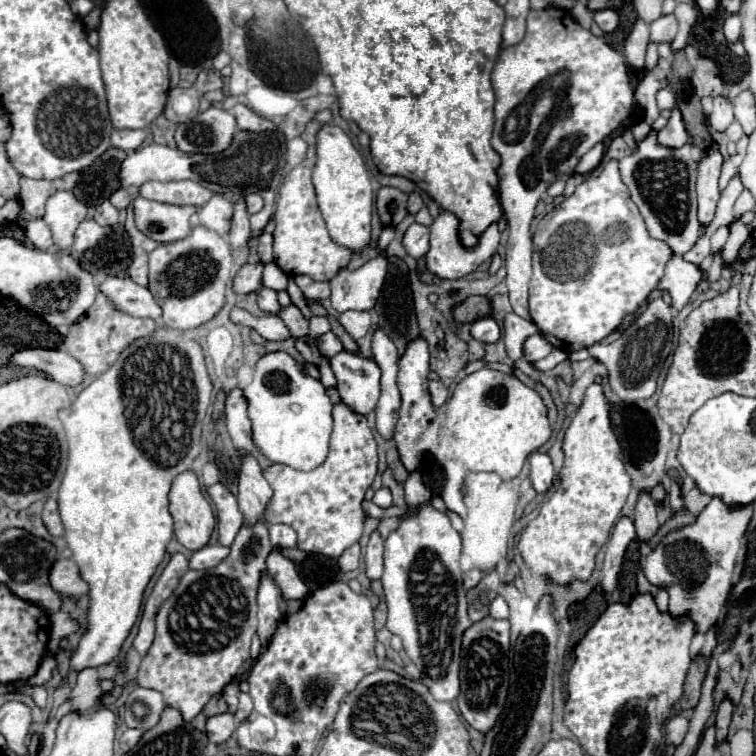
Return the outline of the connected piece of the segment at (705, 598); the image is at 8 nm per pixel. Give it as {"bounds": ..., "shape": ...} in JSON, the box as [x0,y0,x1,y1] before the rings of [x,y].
{"bounds":[644,499,752,631],"shape":[[[712,499],[696,517],[694,525],[666,535],[646,559],[644,573],[648,581],[670,593],[670,613],[688,613],[696,623],[696,631],[708,631],[722,615],[722,607],[732,589],[730,579],[738,549],[752,513],[752,503],[746,507],[726,507],[722,499]]]}

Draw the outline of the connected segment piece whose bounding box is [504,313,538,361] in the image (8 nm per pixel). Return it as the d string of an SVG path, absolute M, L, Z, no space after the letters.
M508 313L504 317L504 343L506 343L506 353L510 359L520 359L522 357L522 343L526 337L538 333L538 327L514 313Z

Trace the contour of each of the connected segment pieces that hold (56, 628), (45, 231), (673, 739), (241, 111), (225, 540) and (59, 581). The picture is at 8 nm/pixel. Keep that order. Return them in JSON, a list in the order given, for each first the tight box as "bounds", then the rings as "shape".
[{"bounds":[48,611,80,655],"shape":[[[58,611],[52,617],[52,635],[50,635],[50,643],[48,643],[48,651],[52,655],[56,655],[60,651],[60,641],[72,633],[76,633],[80,629],[80,623],[66,611]]]},{"bounds":[24,219,52,249],"shape":[[[34,219],[28,223],[28,227],[24,229],[26,237],[30,239],[30,243],[38,249],[48,249],[52,247],[52,235],[50,235],[50,227],[46,227],[44,219]]]},{"bounds":[666,715,688,745],"shape":[[[676,715],[666,723],[666,739],[674,745],[682,743],[686,731],[688,731],[688,719],[684,719],[682,715]]]},{"bounds":[234,105,276,133],"shape":[[[236,105],[234,107],[234,117],[240,129],[244,131],[252,131],[252,133],[262,133],[262,131],[274,131],[276,125],[270,119],[264,119],[260,115],[256,115],[252,109],[248,109],[246,105]]]},{"bounds":[208,481,244,545],"shape":[[[220,481],[208,487],[208,495],[214,501],[218,509],[218,533],[220,533],[220,543],[222,545],[232,545],[236,533],[244,525],[244,517],[238,509],[236,497],[230,493],[226,485]]]},{"bounds":[50,559,90,595],"shape":[[[58,559],[50,571],[50,585],[62,595],[86,595],[90,587],[78,575],[78,565],[72,559]]]}]

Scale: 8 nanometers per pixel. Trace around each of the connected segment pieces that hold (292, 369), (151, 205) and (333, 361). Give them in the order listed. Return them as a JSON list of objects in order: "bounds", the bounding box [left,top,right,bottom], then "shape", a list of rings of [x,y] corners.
[{"bounds":[242,351,332,471],"shape":[[[270,351],[264,357],[260,357],[260,361],[256,363],[254,381],[242,393],[248,401],[248,417],[252,421],[254,445],[258,445],[258,449],[272,463],[284,463],[300,471],[312,471],[326,461],[328,439],[332,431],[332,401],[320,379],[306,375],[306,371],[296,363],[294,357],[290,357],[284,351]]]},{"bounds":[134,197,196,243],"shape":[[[136,197],[134,201],[136,227],[158,243],[184,239],[190,233],[190,215],[194,211],[196,207],[176,207],[144,197]]]},{"bounds":[328,351,380,415],"shape":[[[342,351],[328,359],[338,379],[338,393],[342,403],[360,415],[374,411],[380,397],[380,369],[372,359]]]}]

